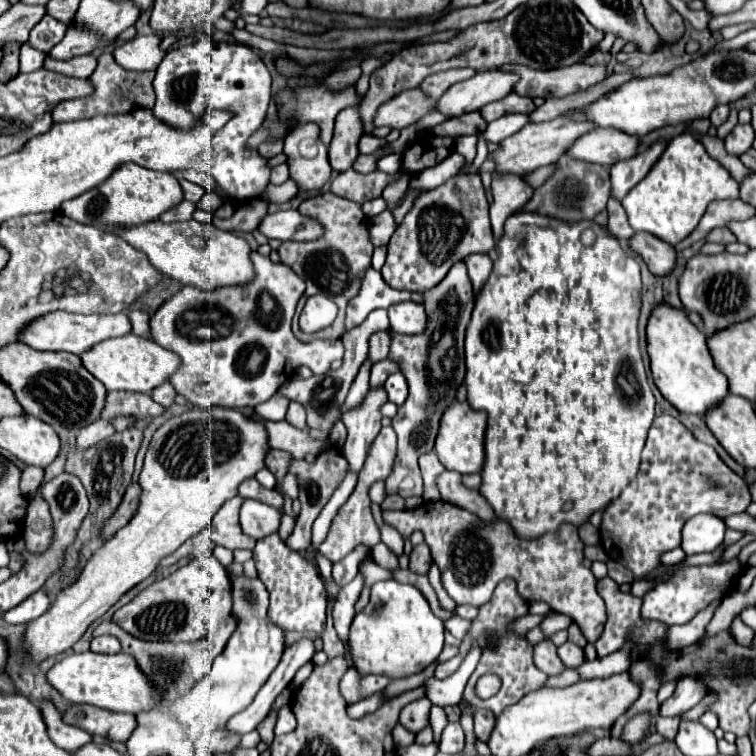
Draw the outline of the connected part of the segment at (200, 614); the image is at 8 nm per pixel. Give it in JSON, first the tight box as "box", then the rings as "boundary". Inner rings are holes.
{"box":[113,554,233,642],"boundary":[[[201,554],[173,574],[155,580],[149,588],[141,590],[113,614],[113,622],[147,642],[195,642],[209,632],[215,632],[217,626],[231,616],[231,608],[233,596],[227,570],[213,554]]]}

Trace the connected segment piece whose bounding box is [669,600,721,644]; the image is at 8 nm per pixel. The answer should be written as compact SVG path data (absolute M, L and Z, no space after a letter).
M721 600L711 602L703 612L699 612L691 622L687 622L683 626L669 626L669 642L671 644L691 644L699 636L703 636L707 624L711 622L719 604L721 604Z

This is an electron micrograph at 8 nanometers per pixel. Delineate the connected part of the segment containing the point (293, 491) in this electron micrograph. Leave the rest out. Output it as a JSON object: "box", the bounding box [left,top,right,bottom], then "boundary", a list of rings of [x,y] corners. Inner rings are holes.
{"box":[277,476,297,500],"boundary":[[[285,476],[285,478],[281,480],[281,484],[279,484],[277,490],[279,490],[283,496],[291,498],[291,500],[297,498],[297,482],[293,480],[293,476]]]}

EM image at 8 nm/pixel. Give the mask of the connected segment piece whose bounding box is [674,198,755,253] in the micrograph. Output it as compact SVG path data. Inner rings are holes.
M741 198L735 200L715 200L707 206L705 216L701 218L699 226L683 240L675 246L675 251L678 253L683 248L689 248L691 244L703 240L707 236L707 232L711 232L717 226L725 226L729 220L747 220L749 216L755 214L755 208L749 206L747 202L743 202Z

